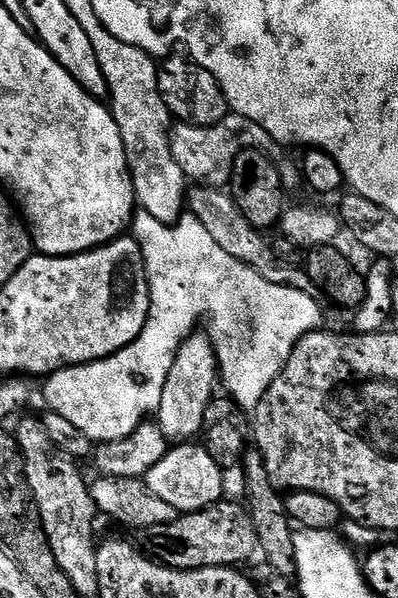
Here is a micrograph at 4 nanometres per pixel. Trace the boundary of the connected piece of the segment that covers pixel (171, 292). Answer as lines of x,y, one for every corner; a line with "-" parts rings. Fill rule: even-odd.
143,211
134,215
131,232
141,244
145,272
149,275
149,317
139,338
106,360
70,364
44,381
44,407
55,414
63,414
63,418
67,418
71,426
83,430
89,440
109,443
127,438
156,413
159,402
163,402
163,386
167,382
171,362
182,342
194,335
196,328
193,327
200,320
205,320
209,327
207,335
217,352
219,380
223,388
225,384
224,391
246,410
262,407
271,382
275,382
295,346
310,330
318,327
317,304
310,293
267,282
267,278
260,276
254,268
239,262
239,258
231,258
231,254
222,250
219,242
215,242
215,238
211,238
201,224
185,223
164,224
159,222
159,218
151,218
151,214

